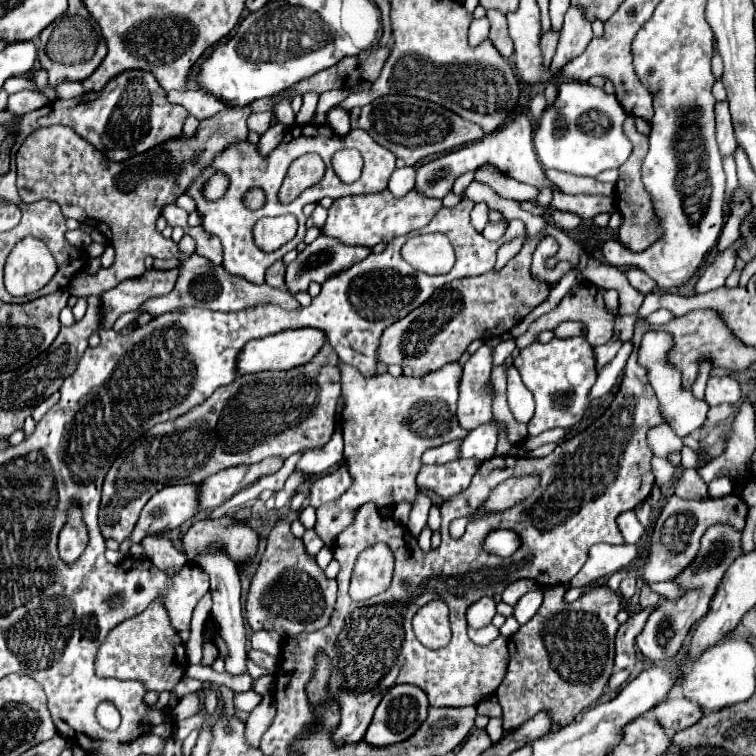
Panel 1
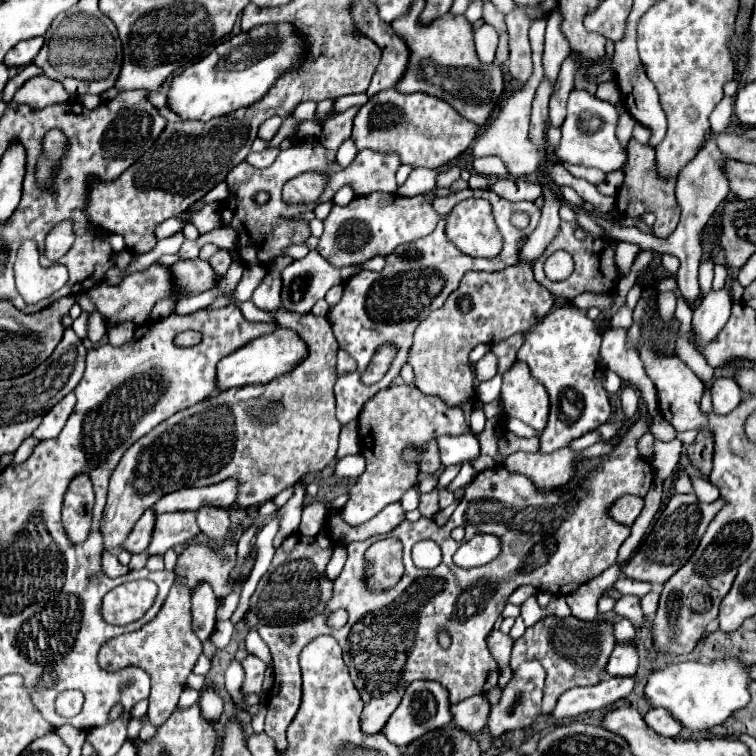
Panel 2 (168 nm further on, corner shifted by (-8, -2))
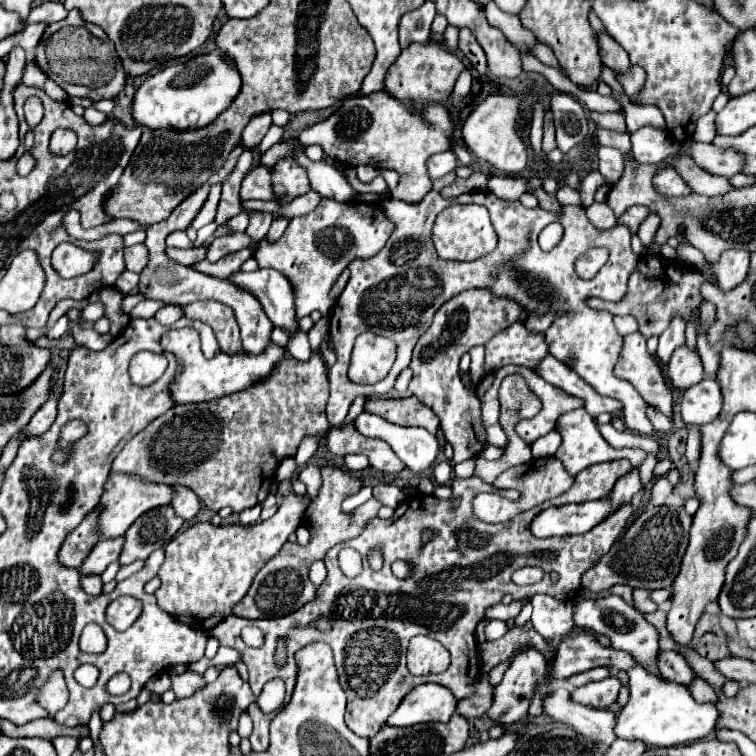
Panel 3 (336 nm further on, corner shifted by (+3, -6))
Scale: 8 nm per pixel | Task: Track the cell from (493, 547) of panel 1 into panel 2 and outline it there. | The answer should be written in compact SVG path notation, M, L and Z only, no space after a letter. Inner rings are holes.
M476 534L472 540L464 542L454 554L458 566L482 566L500 554L500 538L490 534Z

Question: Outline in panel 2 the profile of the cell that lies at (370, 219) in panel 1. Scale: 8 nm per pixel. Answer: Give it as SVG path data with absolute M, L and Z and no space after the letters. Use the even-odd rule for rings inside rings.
M374 192L368 196L356 196L346 206L334 204L324 220L324 232L318 240L316 252L338 268L362 264L374 256L388 256L396 246L424 238L436 228L438 214L432 210L432 200L434 196L428 192L414 198Z

